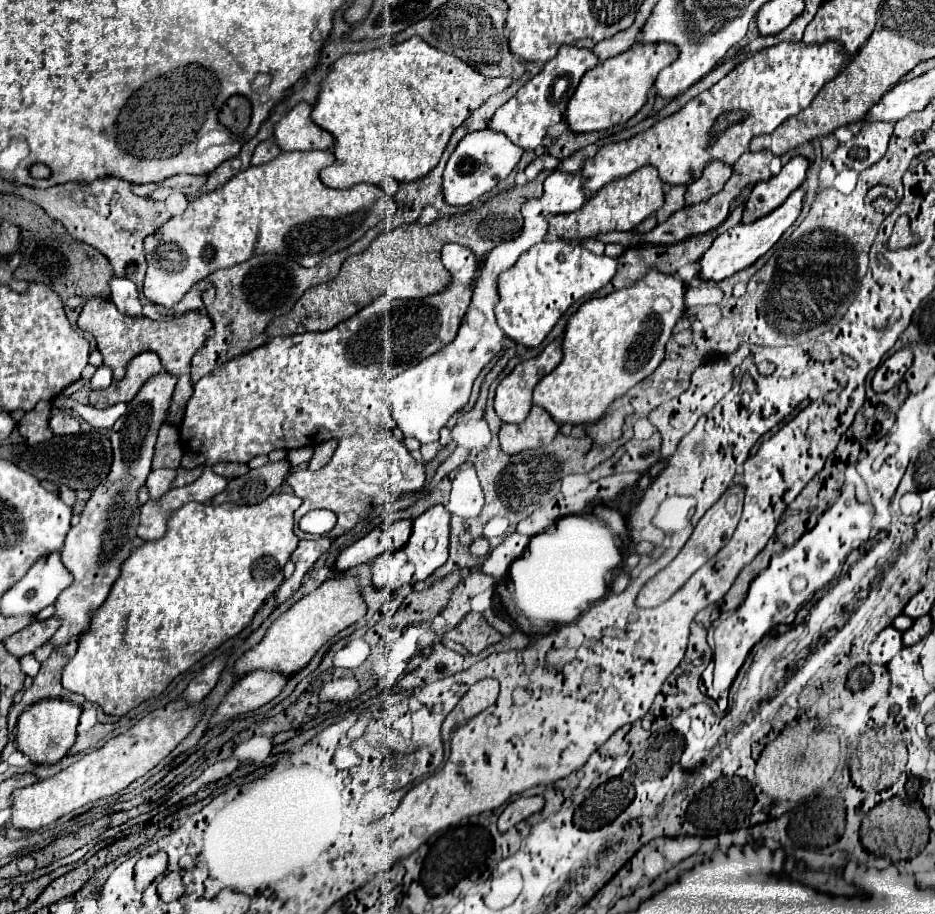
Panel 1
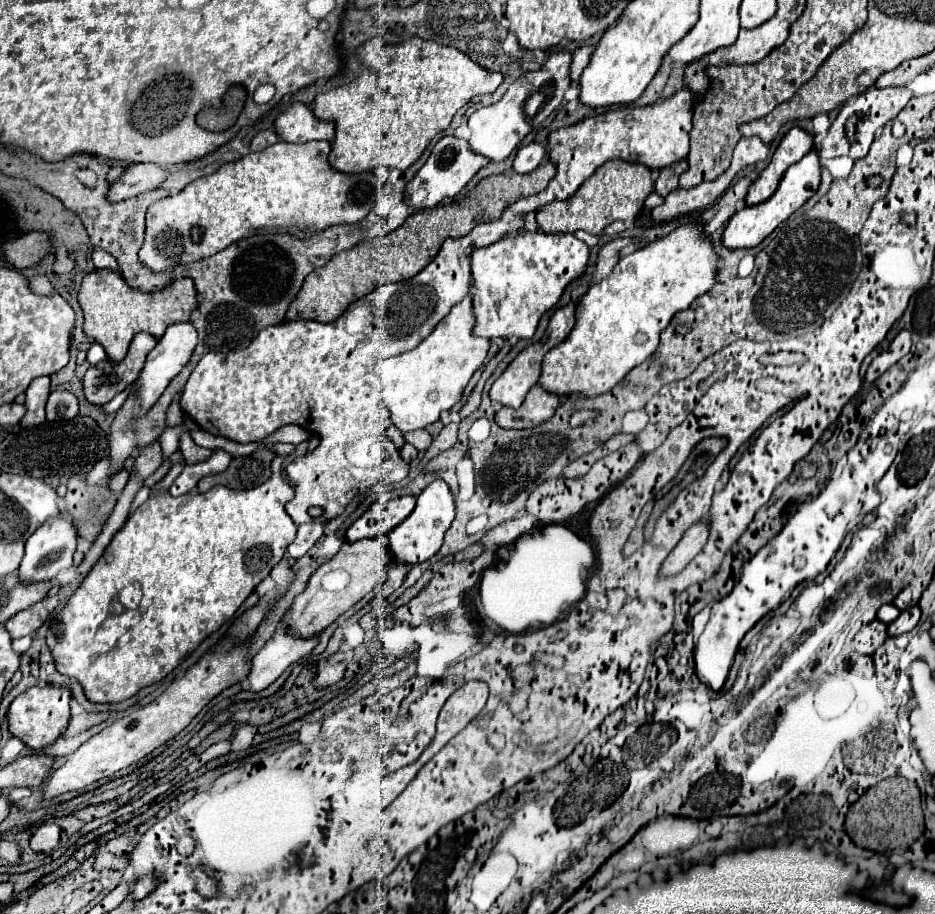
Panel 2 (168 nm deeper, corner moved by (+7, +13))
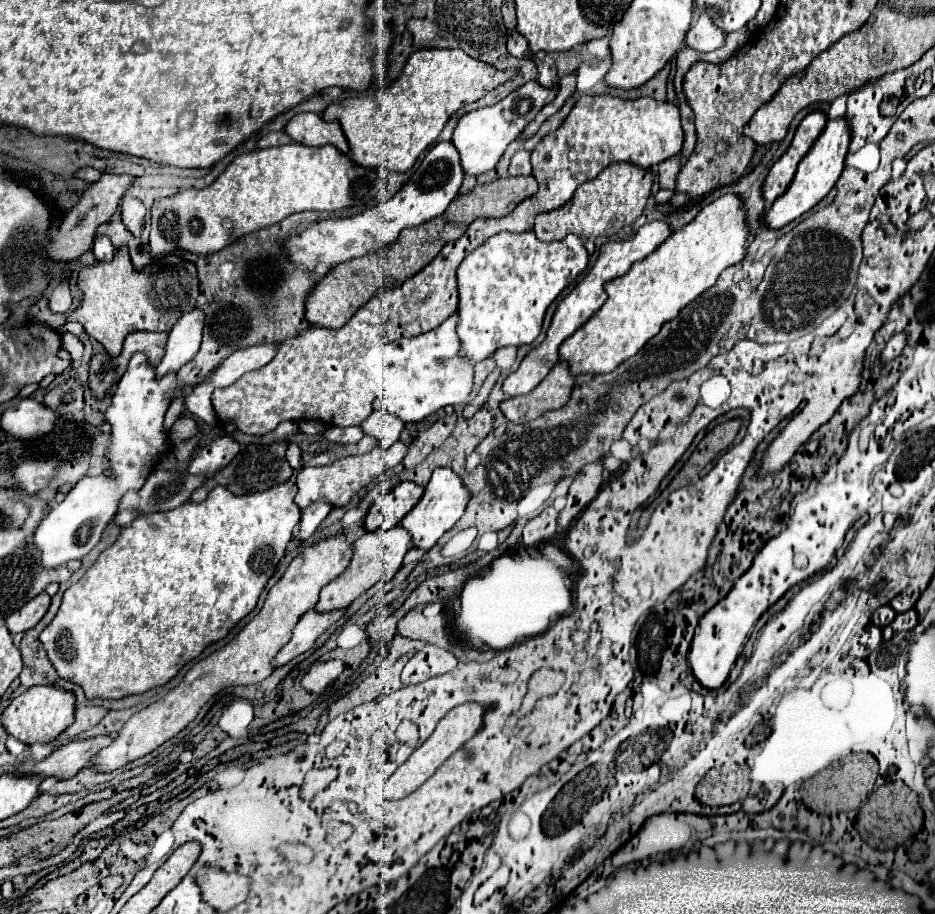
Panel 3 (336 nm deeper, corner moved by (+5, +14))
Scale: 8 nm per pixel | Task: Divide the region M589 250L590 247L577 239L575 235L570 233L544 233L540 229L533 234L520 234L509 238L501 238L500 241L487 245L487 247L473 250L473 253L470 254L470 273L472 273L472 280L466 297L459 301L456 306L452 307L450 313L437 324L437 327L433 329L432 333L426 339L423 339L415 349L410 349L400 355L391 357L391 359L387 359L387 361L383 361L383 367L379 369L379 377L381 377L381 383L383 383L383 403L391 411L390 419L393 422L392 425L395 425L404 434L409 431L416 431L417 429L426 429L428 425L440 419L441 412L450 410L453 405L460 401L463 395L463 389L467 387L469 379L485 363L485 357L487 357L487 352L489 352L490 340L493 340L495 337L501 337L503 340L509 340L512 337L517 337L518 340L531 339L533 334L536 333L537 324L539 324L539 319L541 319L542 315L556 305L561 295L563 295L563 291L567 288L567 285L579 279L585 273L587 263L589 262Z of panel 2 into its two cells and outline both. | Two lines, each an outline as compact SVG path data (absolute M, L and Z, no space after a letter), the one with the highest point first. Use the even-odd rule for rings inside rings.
M538 230L533 234L520 234L517 236L509 238L501 238L500 241L497 241L487 247L481 247L481 249L473 250L473 253L470 254L470 273L472 273L472 282L474 282L474 294L473 294L473 309L474 309L474 318L477 320L476 326L474 326L474 336L480 336L486 338L486 340L493 340L495 337L503 338L503 340L509 340L512 337L517 337L518 340L531 339L533 334L536 333L536 329L539 324L539 319L542 315L549 311L556 305L559 301L563 291L567 288L572 281L575 281L585 273L587 269L587 263L589 262L590 247L580 241L570 233L558 233L550 234L544 233L543 230Z
M471 281L466 297L452 307L426 339L415 349L383 361L383 367L379 369L383 403L391 411L392 425L404 434L426 429L438 421L441 412L450 410L460 401L469 379L485 363L490 340L474 336L477 320L474 318L473 294L474 282Z

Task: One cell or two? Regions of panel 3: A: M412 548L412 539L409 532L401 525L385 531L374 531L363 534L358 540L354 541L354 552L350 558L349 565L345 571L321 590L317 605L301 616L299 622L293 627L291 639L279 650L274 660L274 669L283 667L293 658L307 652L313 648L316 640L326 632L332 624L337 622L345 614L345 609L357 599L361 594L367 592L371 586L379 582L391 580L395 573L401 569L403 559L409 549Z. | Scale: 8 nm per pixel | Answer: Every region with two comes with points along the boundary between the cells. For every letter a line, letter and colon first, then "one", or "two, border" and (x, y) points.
A: two, border (344, 609), (328, 611), (313, 610)

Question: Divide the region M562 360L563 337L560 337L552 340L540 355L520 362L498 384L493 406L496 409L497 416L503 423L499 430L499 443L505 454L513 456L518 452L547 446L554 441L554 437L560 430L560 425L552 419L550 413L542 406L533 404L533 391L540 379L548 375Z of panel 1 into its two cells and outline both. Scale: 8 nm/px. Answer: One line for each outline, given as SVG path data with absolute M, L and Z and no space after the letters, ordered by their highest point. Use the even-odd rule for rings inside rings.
M563 337L552 340L535 358L520 362L512 372L498 384L493 406L502 423L521 424L533 406L533 391L541 378L548 375L563 360Z
M533 404L521 424L503 423L499 430L501 450L510 456L518 452L547 446L554 441L560 425L542 406Z

